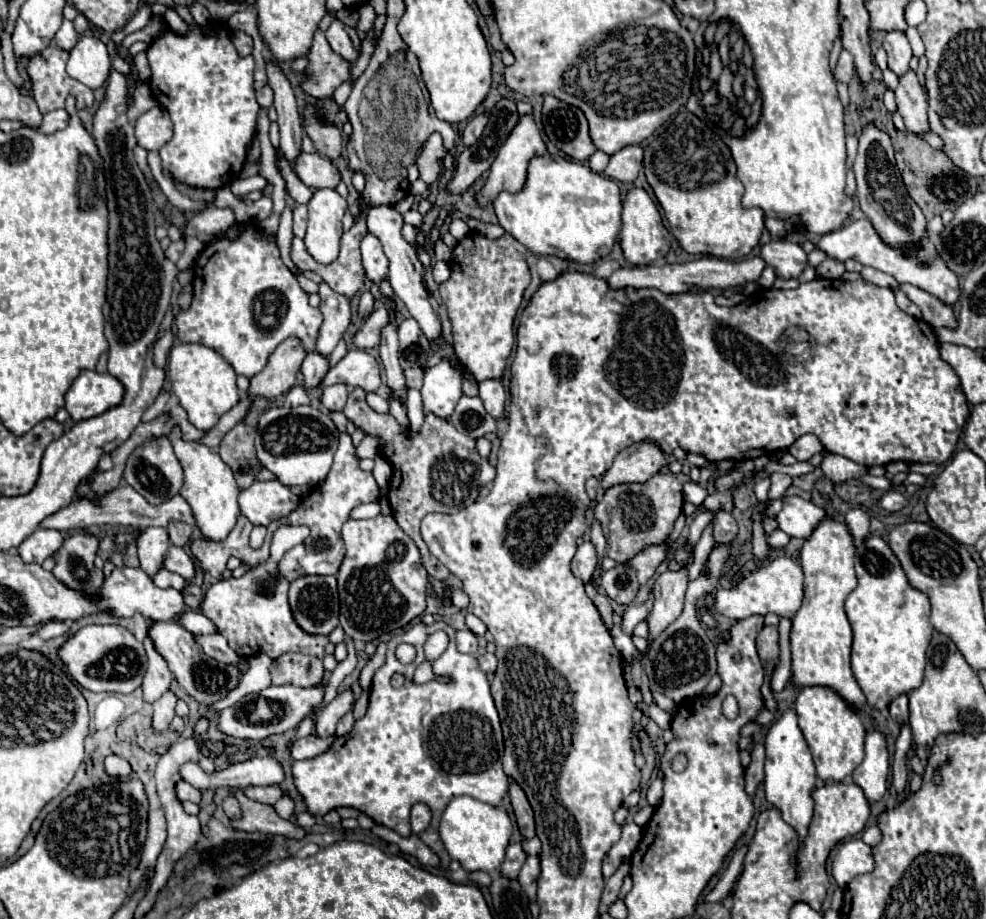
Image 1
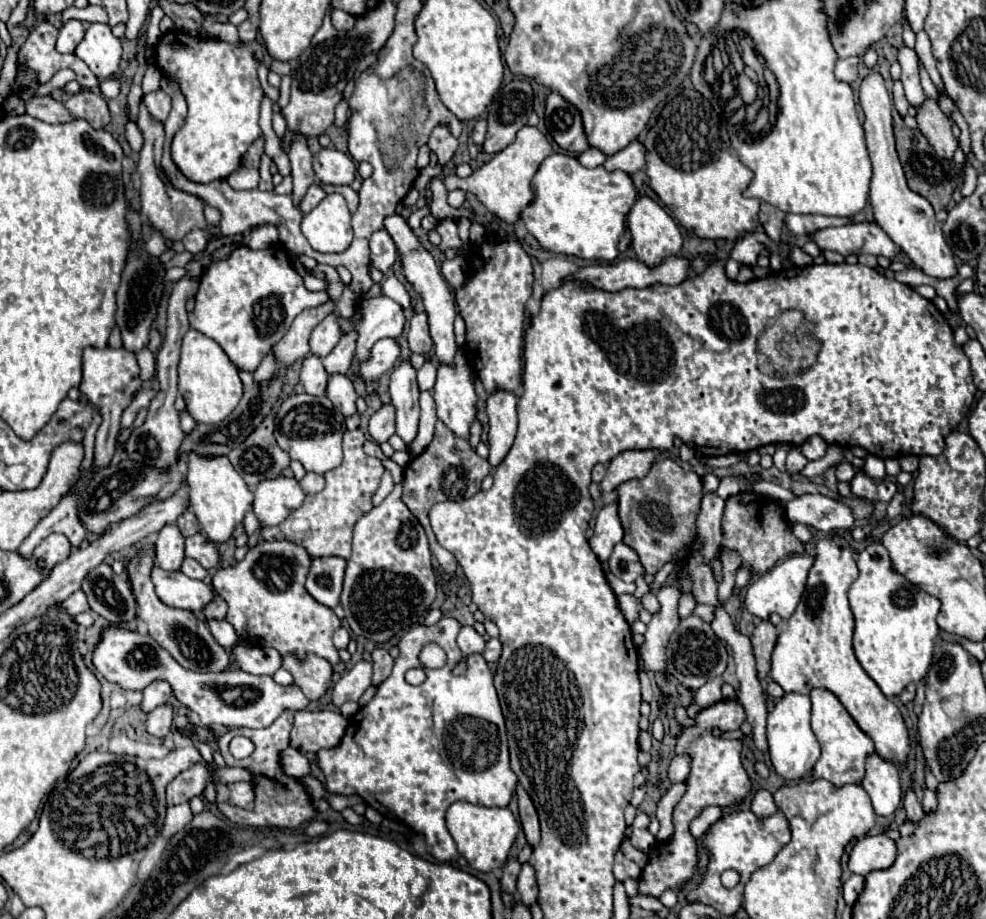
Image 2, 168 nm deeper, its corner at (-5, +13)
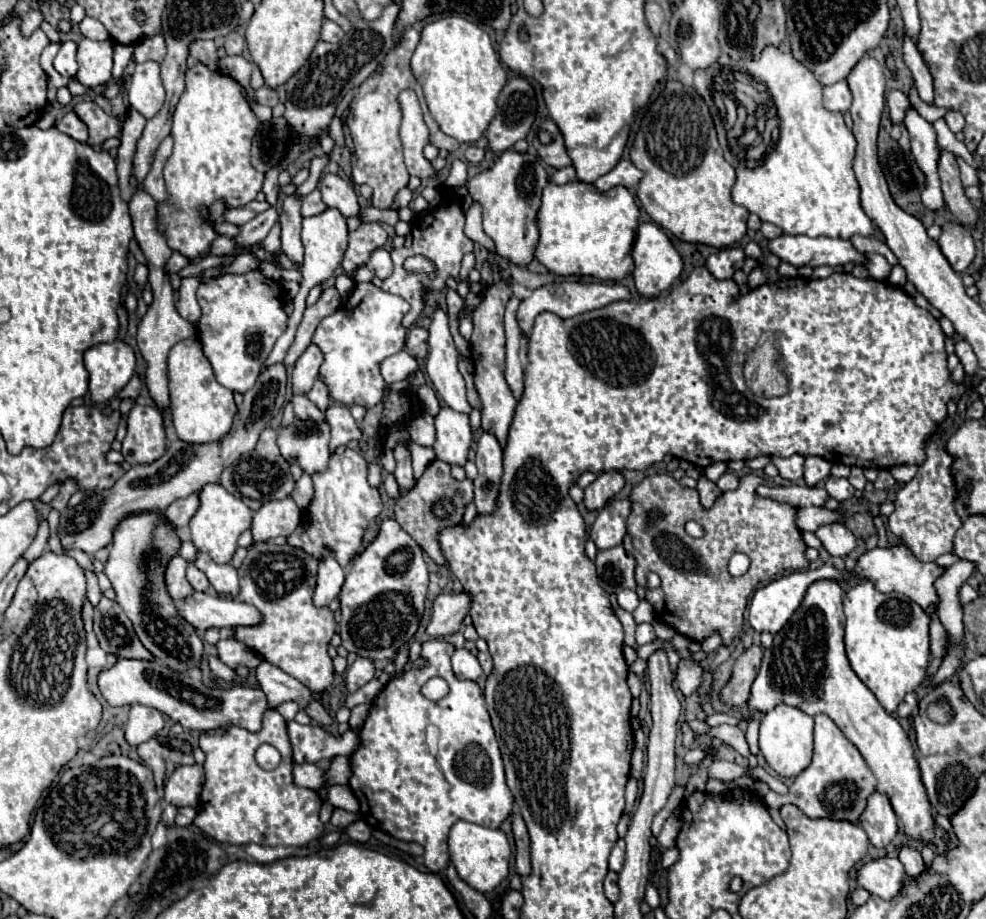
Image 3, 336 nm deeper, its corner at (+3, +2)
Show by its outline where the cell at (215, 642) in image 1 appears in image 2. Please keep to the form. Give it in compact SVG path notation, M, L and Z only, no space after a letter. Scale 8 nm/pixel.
M233 647L237 657L237 667L255 675L269 675L273 677L275 671L281 667L281 655L269 647Z

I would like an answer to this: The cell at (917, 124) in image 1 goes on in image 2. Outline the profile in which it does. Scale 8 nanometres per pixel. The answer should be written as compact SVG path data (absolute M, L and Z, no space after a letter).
M931 99L925 101L925 109L917 113L917 127L919 131L927 137L931 147L941 159L953 159L959 139L951 131L951 121L949 117L939 109L939 105Z

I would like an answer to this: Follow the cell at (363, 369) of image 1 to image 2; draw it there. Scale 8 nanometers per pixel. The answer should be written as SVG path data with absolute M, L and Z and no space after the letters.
M381 339L377 341L377 345L373 345L371 359L365 361L365 365L361 365L361 373L369 393L375 391L379 377L399 361L399 355L401 355L401 347L397 339Z

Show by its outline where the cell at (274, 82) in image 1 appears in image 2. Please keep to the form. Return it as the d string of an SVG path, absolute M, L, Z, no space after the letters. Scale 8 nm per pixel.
M295 137L293 141L293 149L289 151L289 159L291 159L291 175L293 175L293 203L299 205L301 199L305 197L305 191L309 189L309 185L313 185L317 181L315 171L313 171L313 155L307 147L305 137Z

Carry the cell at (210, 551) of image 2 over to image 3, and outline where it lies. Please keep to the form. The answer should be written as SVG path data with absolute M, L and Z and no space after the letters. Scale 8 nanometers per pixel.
M197 552L197 558L195 558L193 564L209 578L211 586L217 592L225 592L225 594L231 594L231 596L235 596L239 592L237 570L233 566L229 566L229 564L217 564L217 562L213 562L203 552Z

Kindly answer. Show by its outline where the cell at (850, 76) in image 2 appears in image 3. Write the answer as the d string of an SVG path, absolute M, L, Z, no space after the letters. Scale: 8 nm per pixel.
M839 80L837 84L823 88L823 104L833 112L847 112L851 106L851 92L847 80Z

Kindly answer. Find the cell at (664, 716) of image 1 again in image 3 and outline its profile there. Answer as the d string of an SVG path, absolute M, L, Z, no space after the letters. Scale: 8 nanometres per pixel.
M721 724L721 726L713 727L708 732L707 735L713 737L729 746L733 746L741 756L749 756L749 746L747 746L747 740L745 740L745 734L739 726L729 726L729 724Z

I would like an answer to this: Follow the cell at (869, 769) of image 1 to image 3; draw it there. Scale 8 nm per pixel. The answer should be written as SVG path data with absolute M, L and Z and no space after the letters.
M875 790L873 796L869 796L867 808L861 814L861 826L875 848L885 848L895 838L897 814L885 794Z

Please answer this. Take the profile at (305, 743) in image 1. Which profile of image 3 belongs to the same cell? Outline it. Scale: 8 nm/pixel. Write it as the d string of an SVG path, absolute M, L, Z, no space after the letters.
M287 722L287 732L293 746L293 760L297 764L301 762L315 764L319 760L327 760L339 754L351 756L353 750L359 746L359 736L353 730L341 736L333 736L319 724L303 726L297 722Z

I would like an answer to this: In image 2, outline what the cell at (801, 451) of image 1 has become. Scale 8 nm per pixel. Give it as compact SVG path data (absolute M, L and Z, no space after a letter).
M811 437L811 439L805 441L805 445L801 445L799 449L805 453L805 457L807 457L809 461L813 461L813 459L821 459L821 457L825 455L827 443L821 441L821 437Z

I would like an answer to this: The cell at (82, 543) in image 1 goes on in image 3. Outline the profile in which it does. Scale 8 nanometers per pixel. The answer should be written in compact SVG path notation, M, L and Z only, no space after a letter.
M105 596L93 608L93 632L101 648L117 658L145 658L153 660L151 652L139 642L131 620L123 608Z

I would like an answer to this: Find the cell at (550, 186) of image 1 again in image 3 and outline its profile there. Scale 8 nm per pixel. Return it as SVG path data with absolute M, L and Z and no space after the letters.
M575 180L567 184L549 182L537 212L539 242L535 258L559 276L593 276L599 280L623 280L633 270L631 248L639 208L625 186L601 192L593 184Z

